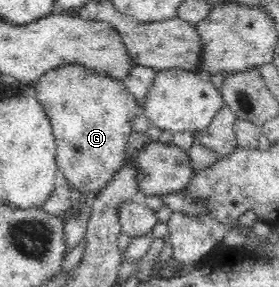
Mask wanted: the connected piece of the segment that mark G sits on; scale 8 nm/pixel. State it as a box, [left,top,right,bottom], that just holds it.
[33,63,141,196]

